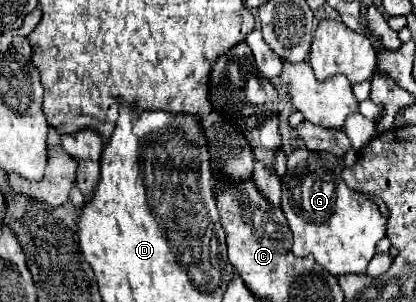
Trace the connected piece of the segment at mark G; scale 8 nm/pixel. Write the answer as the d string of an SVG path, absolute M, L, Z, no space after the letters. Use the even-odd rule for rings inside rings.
M300 148L288 158L288 172L282 180L282 212L294 234L294 256L314 256L316 262L336 278L342 274L366 274L368 262L376 254L376 244L386 236L386 216L382 216L376 204L366 200L364 194L350 190L340 172L342 164L338 156Z

